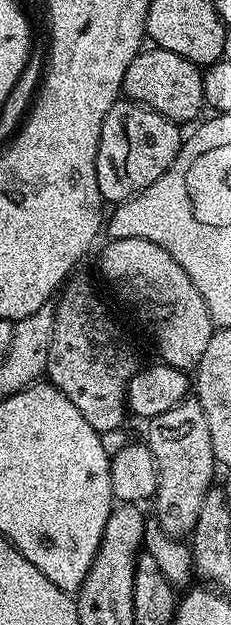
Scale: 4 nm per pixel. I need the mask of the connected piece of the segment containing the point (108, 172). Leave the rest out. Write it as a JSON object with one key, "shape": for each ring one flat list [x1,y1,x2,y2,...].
{"shape":[[118,100,102,120,102,136,98,140,96,175,98,192,105,203,119,204,141,194,158,176,174,164,182,141,181,127,148,106,131,100]]}

